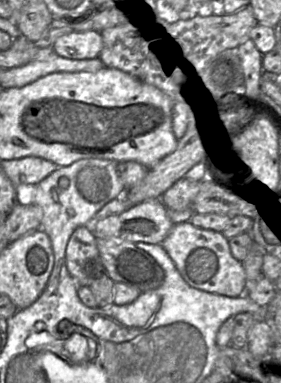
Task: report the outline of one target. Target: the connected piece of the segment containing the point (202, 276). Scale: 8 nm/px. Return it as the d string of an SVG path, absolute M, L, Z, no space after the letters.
M190 221L174 224L161 243L177 270L193 288L231 298L240 297L245 288L245 270L230 251L229 239L221 232L195 227Z

